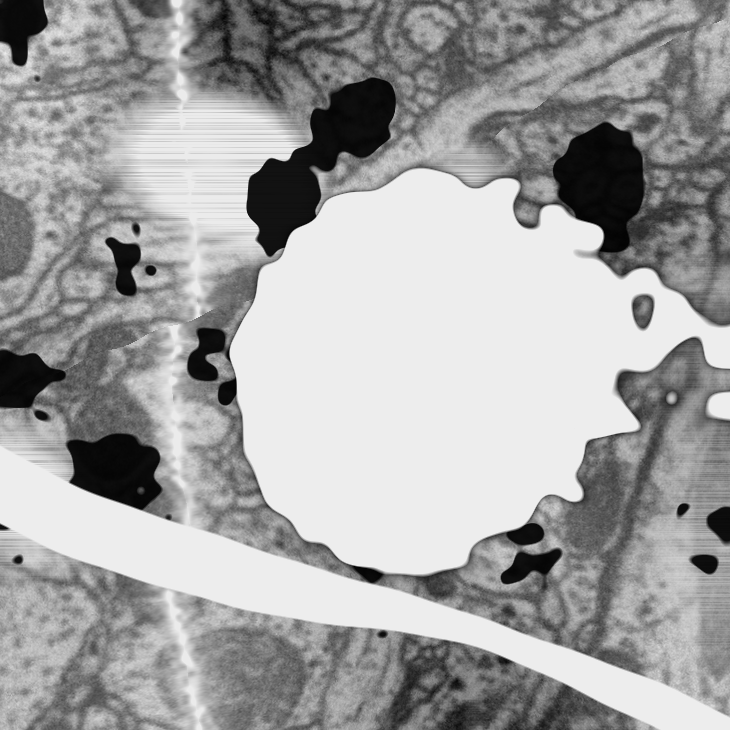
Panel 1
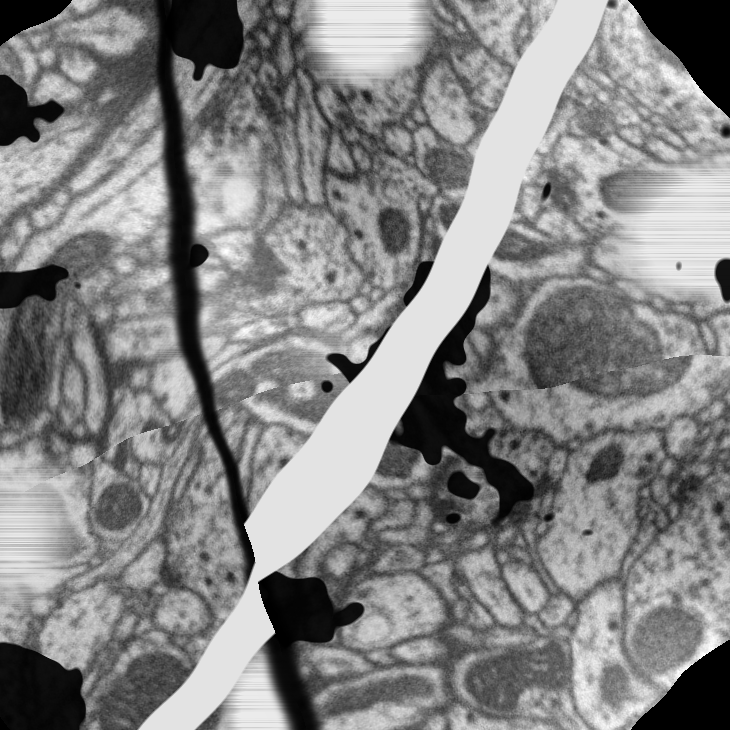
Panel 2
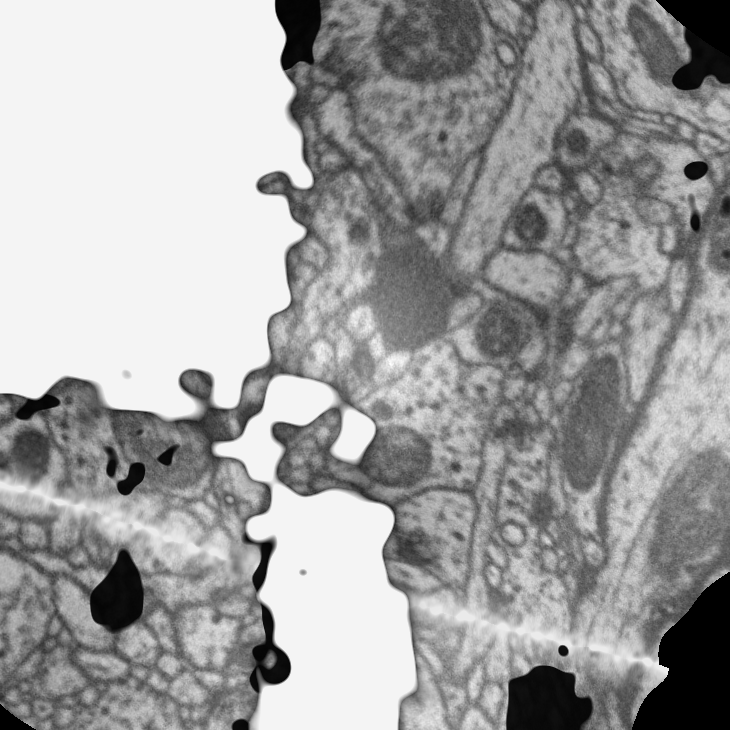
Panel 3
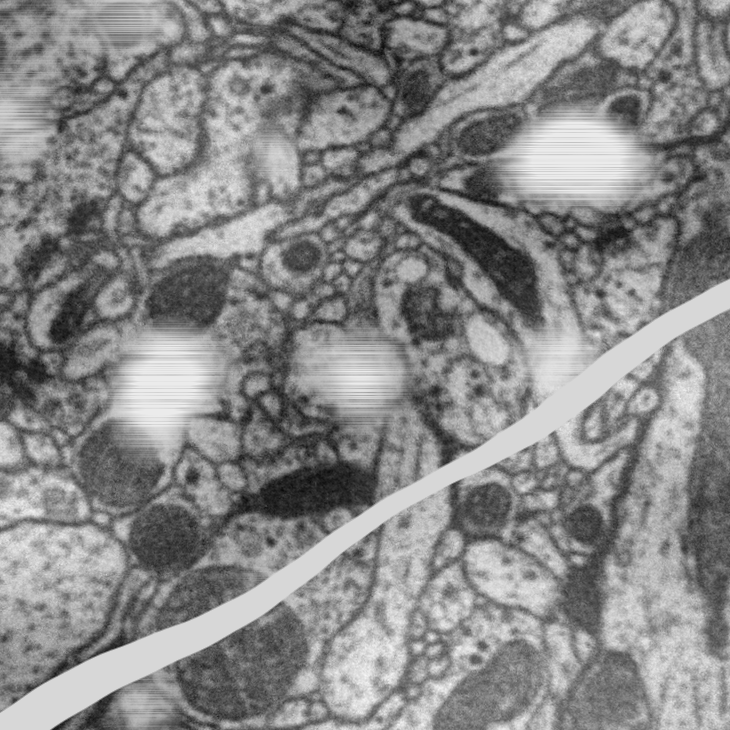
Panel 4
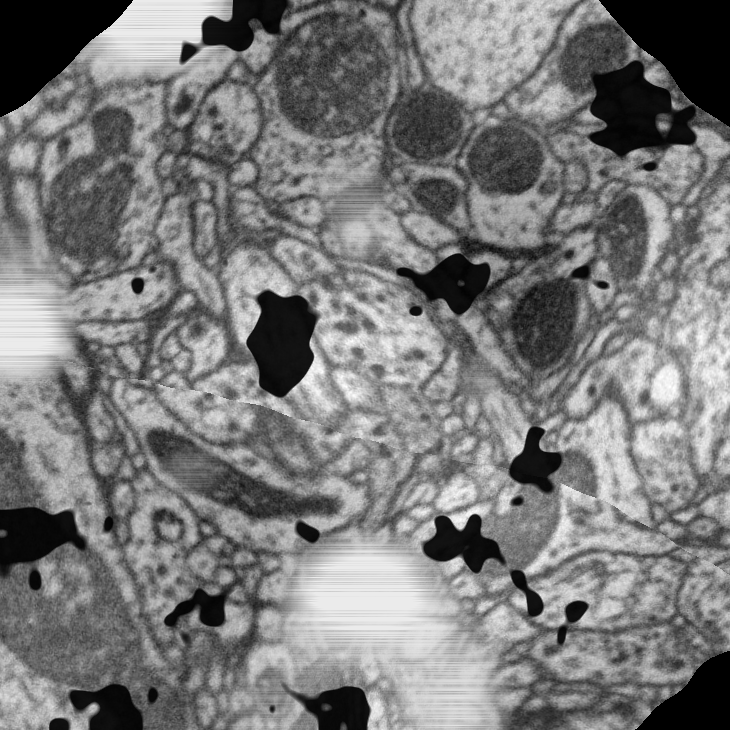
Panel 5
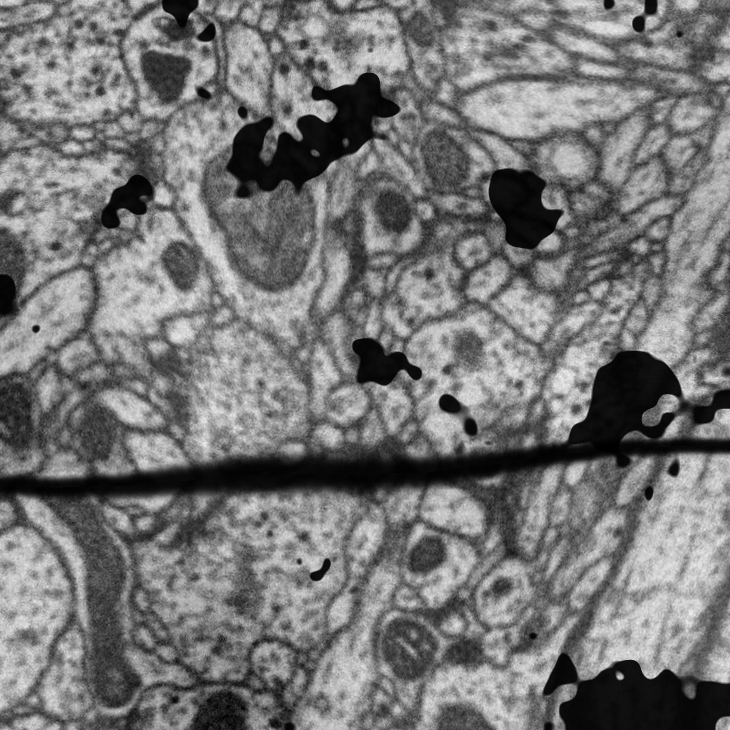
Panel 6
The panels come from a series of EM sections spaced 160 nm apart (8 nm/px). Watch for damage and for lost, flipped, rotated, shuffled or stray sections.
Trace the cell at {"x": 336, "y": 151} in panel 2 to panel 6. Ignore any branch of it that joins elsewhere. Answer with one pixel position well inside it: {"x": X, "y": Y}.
{"x": 484, "y": 284}

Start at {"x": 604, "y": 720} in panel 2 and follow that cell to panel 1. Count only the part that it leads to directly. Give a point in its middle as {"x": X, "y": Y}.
{"x": 534, "y": 83}

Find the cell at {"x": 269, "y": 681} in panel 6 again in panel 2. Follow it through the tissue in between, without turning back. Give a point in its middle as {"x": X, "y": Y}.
{"x": 181, "y": 611}

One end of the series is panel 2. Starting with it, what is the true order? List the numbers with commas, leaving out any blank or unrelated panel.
2, 6, 3, 1, 4, 5

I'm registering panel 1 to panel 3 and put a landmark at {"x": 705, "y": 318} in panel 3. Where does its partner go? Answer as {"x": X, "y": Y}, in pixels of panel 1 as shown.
{"x": 638, "y": 619}

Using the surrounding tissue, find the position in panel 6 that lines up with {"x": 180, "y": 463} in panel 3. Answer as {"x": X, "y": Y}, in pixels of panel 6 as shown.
{"x": 275, "y": 213}

